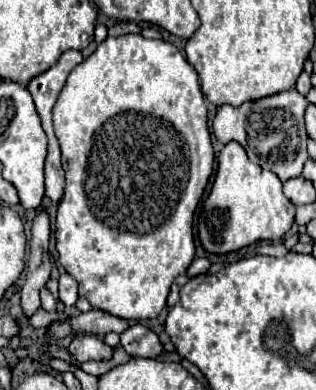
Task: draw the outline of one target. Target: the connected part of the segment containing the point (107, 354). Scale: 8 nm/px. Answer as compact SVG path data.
M78 333L72 343L68 345L68 351L72 353L72 357L80 363L84 361L104 361L112 357L112 347L108 347L100 337L96 335L86 335L86 333Z

